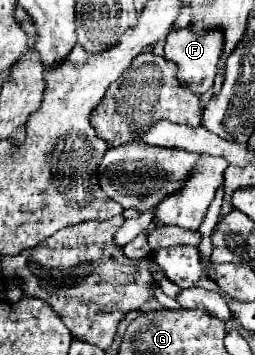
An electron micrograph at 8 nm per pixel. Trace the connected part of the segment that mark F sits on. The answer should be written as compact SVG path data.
M185 26L175 32L175 38L167 38L165 58L179 66L179 80L183 84L187 84L195 94L205 94L213 86L223 44L225 44L225 34L223 34L223 28L219 26L207 28L207 30L195 30L193 26Z

